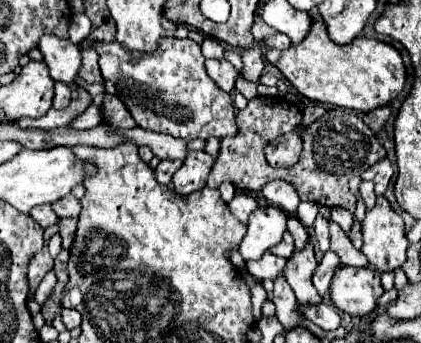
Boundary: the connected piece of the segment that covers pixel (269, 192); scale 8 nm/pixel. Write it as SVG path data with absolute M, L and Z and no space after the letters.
M279 179L279 181L271 181L269 185L265 185L265 189L261 191L265 199L269 199L275 207L285 209L287 213L295 213L301 199L299 199L299 191L295 185Z

